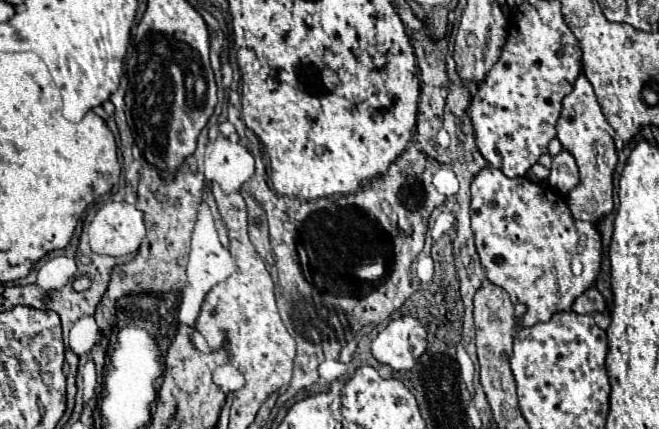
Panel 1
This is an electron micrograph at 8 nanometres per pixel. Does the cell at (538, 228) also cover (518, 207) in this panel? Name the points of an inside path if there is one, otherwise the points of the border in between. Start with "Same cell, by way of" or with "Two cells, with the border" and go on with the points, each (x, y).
Same cell, by way of (529, 218)

